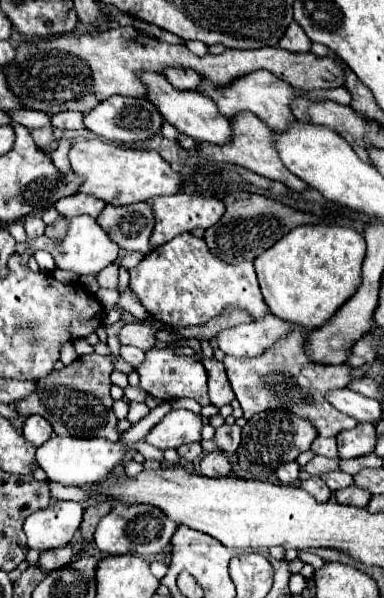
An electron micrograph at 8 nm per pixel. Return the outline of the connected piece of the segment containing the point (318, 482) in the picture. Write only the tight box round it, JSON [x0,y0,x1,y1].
[300,477,332,503]

